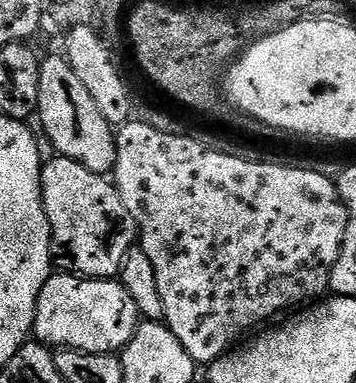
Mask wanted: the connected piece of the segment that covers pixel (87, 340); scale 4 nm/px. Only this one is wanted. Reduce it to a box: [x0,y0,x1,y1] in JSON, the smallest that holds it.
[36,271,141,354]

